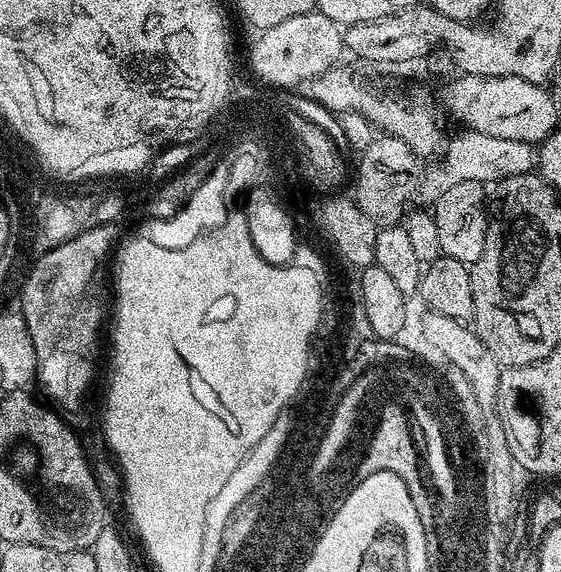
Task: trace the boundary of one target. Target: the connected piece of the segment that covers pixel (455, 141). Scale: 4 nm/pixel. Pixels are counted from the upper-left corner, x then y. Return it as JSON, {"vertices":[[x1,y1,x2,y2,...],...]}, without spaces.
{"vertices":[[461,130,462,133,452,136,443,148,442,159,425,172,422,189,435,197,446,193,453,185,461,181,480,181,493,183,506,176,531,174,538,165,537,148,528,142,511,141,510,138,490,137,477,131]]}

